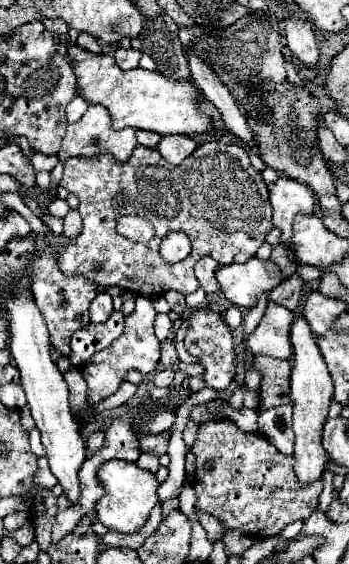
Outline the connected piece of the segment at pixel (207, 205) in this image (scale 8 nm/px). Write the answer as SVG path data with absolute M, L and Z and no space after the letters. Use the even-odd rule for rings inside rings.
M221 142L203 144L181 166L169 164L157 150L145 148L145 146L137 146L127 162L115 162L113 156L109 156L109 152L101 152L91 158L69 158L65 162L61 186L65 186L71 194L79 196L77 210L83 216L83 230L73 242L63 246L61 256L57 260L59 270L65 276L81 274L87 280L97 282L99 288L115 284L121 290L127 290L127 292L133 292L139 296L147 296L147 298L157 298L157 296L165 294L167 290L177 290L181 294L195 292L197 280L193 274L193 266L199 260L199 256L213 256L215 260L219 260L219 264L247 262L249 258L255 256L259 246L265 242L265 236L273 228L267 184L261 178L261 172L257 172L251 166L245 148L239 144L221 144ZM119 192L129 196L129 202L123 208L113 204L113 200ZM125 214L137 214L139 218L149 220L155 226L153 240L141 244L141 242L131 242L131 240L119 236L115 226L117 226L117 220ZM173 230L181 230L189 236L192 250L185 260L181 260L177 264L167 264L159 256L159 244ZM95 264L103 264L103 270L93 272Z

